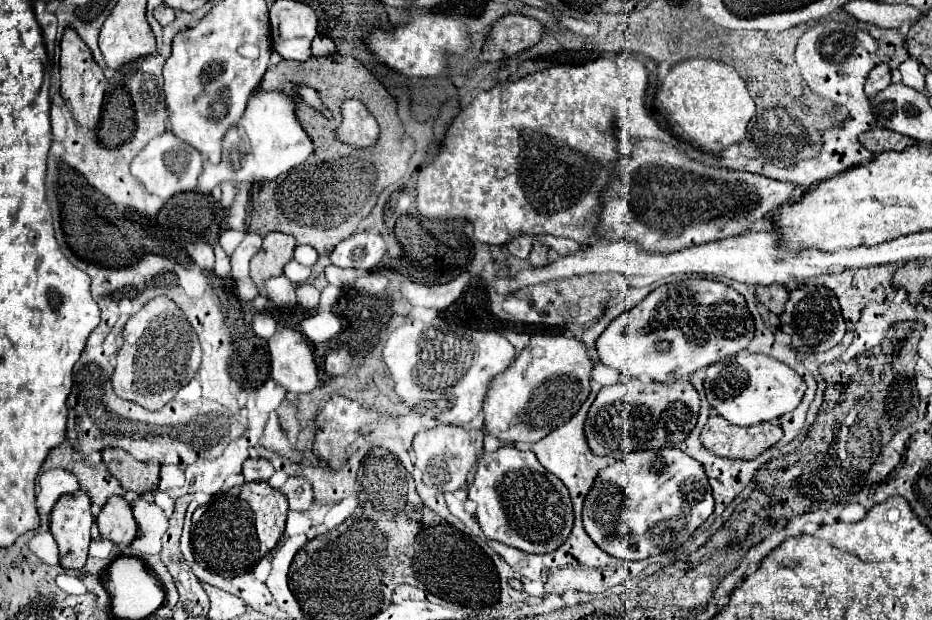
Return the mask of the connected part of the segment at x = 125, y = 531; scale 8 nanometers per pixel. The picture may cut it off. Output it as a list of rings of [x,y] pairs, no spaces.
[[[111,496],[101,514],[97,516],[97,526],[103,538],[109,538],[117,546],[127,546],[135,540],[137,524],[129,502],[123,496]]]

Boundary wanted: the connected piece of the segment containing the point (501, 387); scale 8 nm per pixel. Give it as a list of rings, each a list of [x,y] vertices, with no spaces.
[[[565,334],[531,336],[531,342],[521,350],[521,354],[515,358],[515,362],[505,372],[495,376],[495,380],[491,382],[485,402],[483,402],[485,428],[491,434],[495,434],[499,440],[511,442],[511,444],[537,442],[537,440],[545,438],[557,426],[563,426],[565,422],[569,422],[577,414],[581,404],[587,400],[587,396],[591,394],[589,380],[591,380],[593,366],[595,366],[595,362],[589,356],[587,346],[573,336],[565,336]]]

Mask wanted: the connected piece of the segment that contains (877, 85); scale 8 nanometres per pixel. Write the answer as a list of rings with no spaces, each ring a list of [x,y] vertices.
[[[877,64],[877,66],[869,72],[869,78],[867,78],[867,84],[865,84],[865,92],[867,92],[867,96],[871,98],[873,94],[877,94],[879,90],[887,88],[889,84],[891,84],[891,70],[889,70],[889,66]]]

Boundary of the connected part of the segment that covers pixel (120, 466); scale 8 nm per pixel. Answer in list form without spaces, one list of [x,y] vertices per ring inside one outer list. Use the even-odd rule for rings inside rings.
[[[119,448],[101,450],[103,464],[121,482],[125,490],[145,494],[159,484],[159,462],[139,462],[131,454]]]

